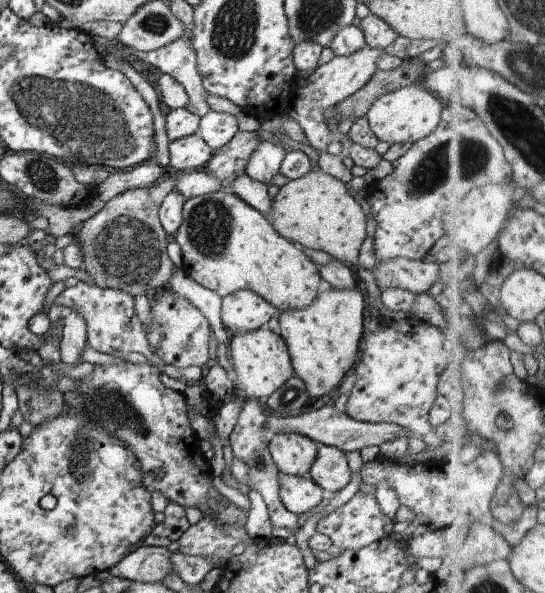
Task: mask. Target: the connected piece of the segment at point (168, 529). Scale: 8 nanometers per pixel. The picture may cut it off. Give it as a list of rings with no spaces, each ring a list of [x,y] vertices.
[[[171,501],[163,511],[166,518],[153,527],[153,530],[143,539],[143,544],[167,547],[173,541],[180,539],[190,527],[184,509],[184,506]]]

